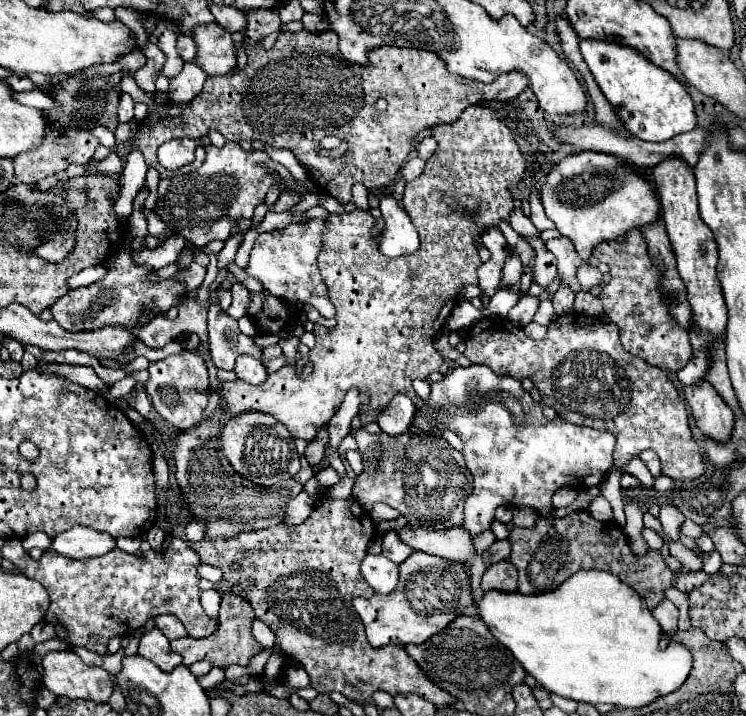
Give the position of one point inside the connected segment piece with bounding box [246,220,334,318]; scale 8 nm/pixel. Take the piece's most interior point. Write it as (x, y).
(285, 261)

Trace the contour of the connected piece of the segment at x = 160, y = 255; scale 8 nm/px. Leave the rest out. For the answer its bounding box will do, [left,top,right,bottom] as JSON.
[132,234,186,268]

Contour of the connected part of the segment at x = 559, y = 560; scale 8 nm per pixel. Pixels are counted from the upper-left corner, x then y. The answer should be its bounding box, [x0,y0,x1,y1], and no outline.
[510,510,674,610]

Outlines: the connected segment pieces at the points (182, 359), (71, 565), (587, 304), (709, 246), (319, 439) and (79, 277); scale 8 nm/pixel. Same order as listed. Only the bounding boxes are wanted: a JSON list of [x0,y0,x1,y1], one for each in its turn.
[[146,352,208,430],[2,534,218,654],[574,292,602,316],[652,158,728,384],[304,426,328,466],[67,264,107,290]]

